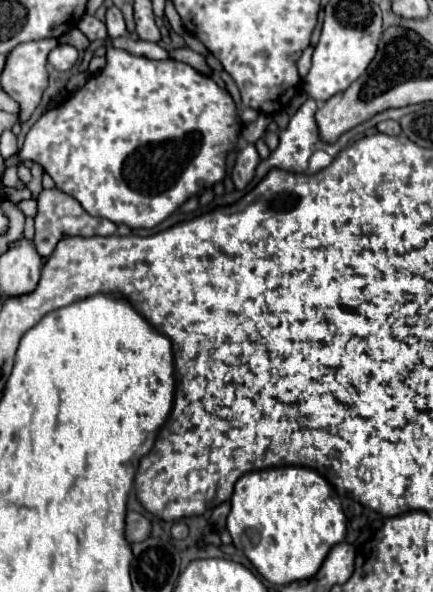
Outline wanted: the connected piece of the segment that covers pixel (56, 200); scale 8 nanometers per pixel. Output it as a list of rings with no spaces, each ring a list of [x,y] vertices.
[[[41,189],[41,193],[35,197],[37,199],[37,215],[35,215],[35,247],[39,255],[45,259],[47,255],[53,253],[57,241],[63,235],[81,235],[81,237],[93,237],[93,235],[113,235],[117,231],[117,225],[103,219],[103,217],[93,217],[89,215],[79,201],[75,201],[71,195],[55,189]]]

